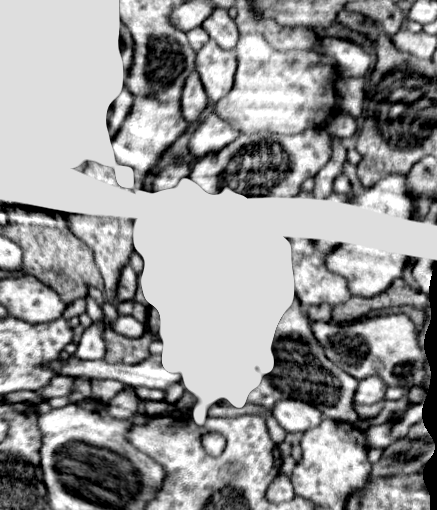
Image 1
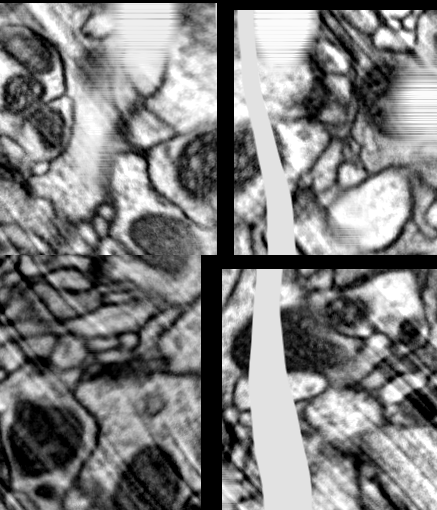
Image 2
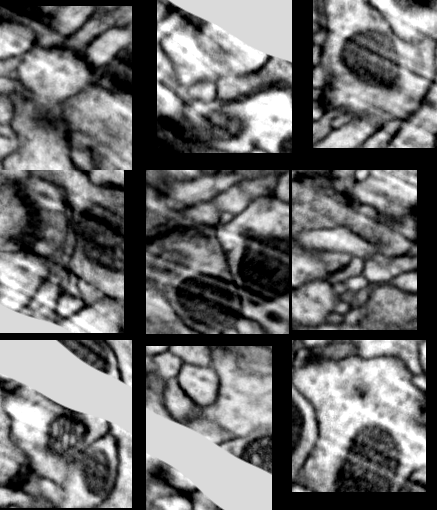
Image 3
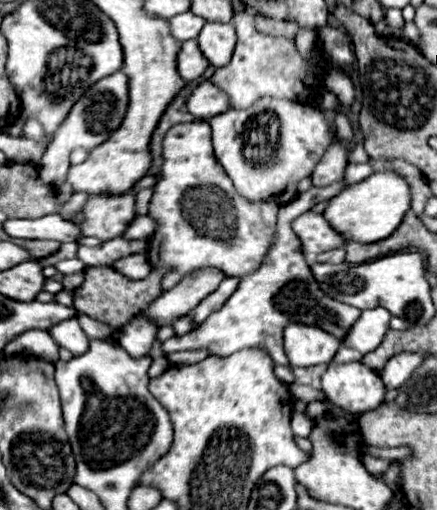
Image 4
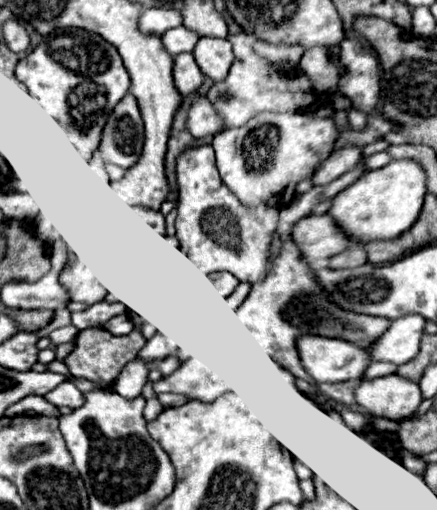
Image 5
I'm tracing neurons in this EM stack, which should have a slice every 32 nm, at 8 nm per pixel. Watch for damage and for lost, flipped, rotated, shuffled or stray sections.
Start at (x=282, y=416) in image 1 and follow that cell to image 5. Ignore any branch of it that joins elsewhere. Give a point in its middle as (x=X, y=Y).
(x=328, y=360)

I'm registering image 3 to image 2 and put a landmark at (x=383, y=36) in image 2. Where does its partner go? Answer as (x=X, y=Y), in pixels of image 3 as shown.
(x=101, y=173)

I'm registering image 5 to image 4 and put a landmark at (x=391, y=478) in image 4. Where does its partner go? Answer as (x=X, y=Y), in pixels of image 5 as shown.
(x=433, y=482)

